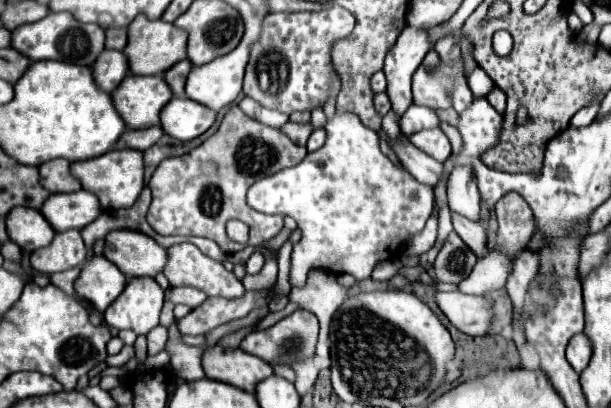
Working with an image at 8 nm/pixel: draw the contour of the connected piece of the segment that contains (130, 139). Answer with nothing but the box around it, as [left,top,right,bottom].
[114,126,164,150]

